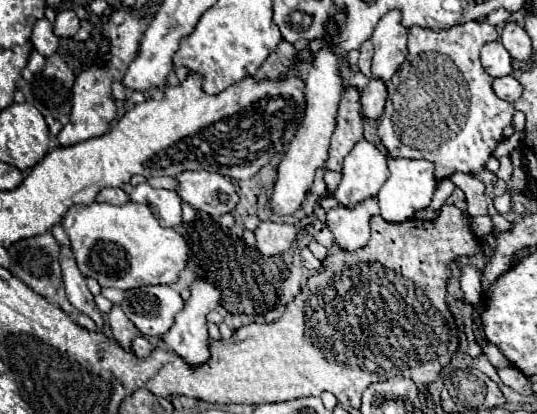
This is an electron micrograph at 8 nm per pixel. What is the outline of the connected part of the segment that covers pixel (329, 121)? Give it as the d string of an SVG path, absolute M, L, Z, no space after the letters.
M331 47L319 49L311 61L311 71L305 79L307 109L305 109L303 123L301 123L295 139L291 141L291 145L285 151L285 159L279 165L279 173L277 173L277 181L275 181L275 189L273 189L273 197L271 197L271 205L273 205L275 213L279 213L279 215L295 213L313 183L315 169L325 165L327 151L329 151L329 139L335 129L335 119L337 119L337 109L339 109L343 89L345 87L343 87L343 79L341 79L341 71L339 71L339 57L333 53Z

